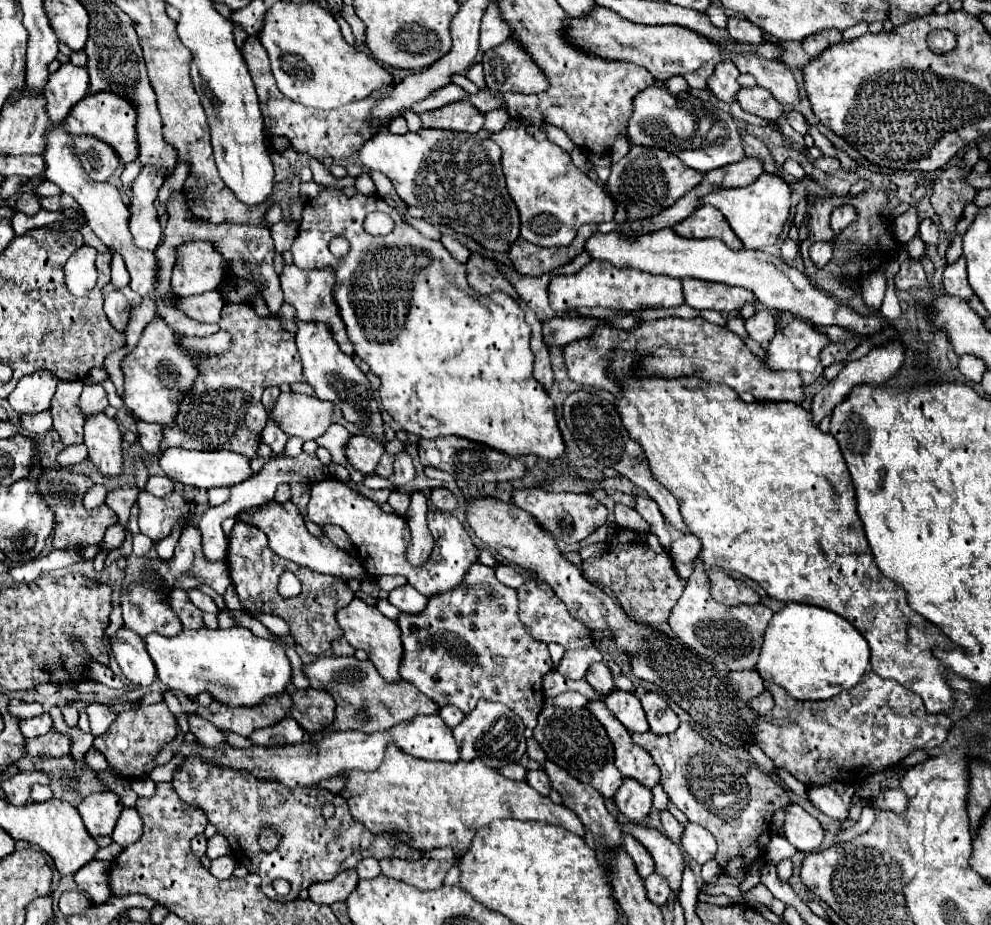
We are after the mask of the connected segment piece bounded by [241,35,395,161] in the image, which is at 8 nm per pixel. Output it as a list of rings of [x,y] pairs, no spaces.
[[[249,35],[247,41],[243,43],[241,47],[241,53],[247,61],[247,67],[249,67],[249,73],[253,77],[253,83],[255,83],[255,89],[257,89],[257,95],[259,95],[259,105],[261,105],[261,113],[263,113],[263,119],[265,119],[265,135],[267,137],[275,137],[275,135],[283,135],[287,137],[293,147],[307,155],[307,157],[315,157],[315,159],[325,159],[325,157],[333,157],[335,161],[341,161],[341,159],[347,159],[351,157],[361,145],[363,141],[367,141],[369,137],[375,135],[375,129],[369,121],[371,117],[371,109],[385,97],[389,97],[391,89],[395,87],[393,83],[391,85],[385,85],[377,91],[373,91],[369,97],[365,97],[365,101],[357,101],[353,105],[345,105],[341,109],[335,109],[335,111],[319,111],[319,109],[309,109],[305,105],[299,105],[295,101],[289,101],[279,89],[277,89],[277,83],[275,83],[275,77],[271,73],[271,67],[269,67],[269,57],[265,53],[265,47],[261,45],[261,41],[255,37],[255,35]]]

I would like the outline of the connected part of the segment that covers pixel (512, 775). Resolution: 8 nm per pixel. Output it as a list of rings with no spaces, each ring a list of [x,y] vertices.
[[[513,763],[513,765],[505,765],[505,769],[499,769],[505,777],[509,779],[515,779],[515,781],[523,781],[525,775],[527,775],[527,769],[519,763]]]

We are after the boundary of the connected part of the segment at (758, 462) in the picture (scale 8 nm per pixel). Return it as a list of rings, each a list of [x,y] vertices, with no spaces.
[[[617,351],[613,355],[613,365],[609,365],[609,371],[615,377],[621,377],[625,389],[621,391],[621,397],[617,399],[617,407],[623,419],[625,429],[629,431],[629,435],[633,439],[637,439],[649,459],[651,465],[651,473],[653,477],[667,489],[671,491],[671,495],[679,501],[681,505],[681,515],[685,525],[689,527],[689,531],[693,535],[697,535],[701,539],[701,553],[697,557],[697,561],[701,561],[703,565],[717,565],[719,569],[731,569],[737,571],[753,581],[757,581],[769,597],[779,599],[779,601],[795,601],[795,603],[809,603],[809,605],[817,605],[817,607],[825,607],[827,611],[833,611],[837,615],[841,615],[843,619],[847,619],[869,643],[871,647],[871,669],[883,677],[883,679],[895,679],[897,683],[901,683],[903,687],[907,687],[909,691],[917,693],[923,699],[923,705],[927,709],[927,713],[935,715],[935,713],[945,713],[953,707],[955,699],[953,699],[953,691],[947,685],[947,673],[949,669],[933,655],[933,649],[953,649],[955,645],[949,643],[949,639],[945,637],[945,633],[941,633],[941,629],[937,629],[935,625],[927,625],[925,619],[921,619],[909,605],[905,599],[905,591],[895,585],[893,581],[889,581],[873,563],[873,555],[871,549],[867,545],[867,539],[863,535],[863,525],[861,519],[857,515],[857,505],[855,505],[855,489],[849,477],[849,471],[845,469],[845,461],[841,457],[841,451],[837,449],[837,441],[833,441],[833,437],[829,437],[829,433],[821,433],[813,423],[809,413],[797,405],[791,403],[789,407],[779,407],[779,405],[763,405],[763,403],[743,403],[739,399],[737,393],[733,393],[733,389],[729,389],[727,385],[705,385],[703,381],[697,379],[645,379],[645,381],[635,381],[633,379],[633,371],[635,371],[635,361],[637,357],[627,355],[623,351]]]

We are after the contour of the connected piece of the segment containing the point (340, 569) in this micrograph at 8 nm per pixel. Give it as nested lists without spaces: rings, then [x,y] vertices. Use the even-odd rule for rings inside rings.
[[[269,501],[265,505],[261,505],[261,507],[251,507],[247,511],[241,511],[237,515],[237,519],[251,525],[251,527],[261,529],[269,537],[269,547],[283,559],[289,559],[293,563],[311,567],[311,569],[315,569],[319,573],[335,575],[335,577],[339,577],[343,581],[359,579],[365,573],[363,565],[357,559],[353,559],[345,551],[337,549],[327,537],[313,537],[305,527],[305,521],[303,521],[303,515],[301,515],[299,507],[293,505],[291,501],[287,501],[283,505],[277,503],[277,501]]]

